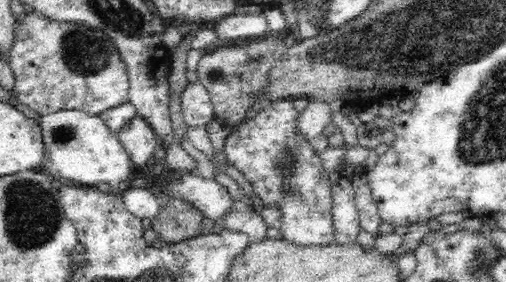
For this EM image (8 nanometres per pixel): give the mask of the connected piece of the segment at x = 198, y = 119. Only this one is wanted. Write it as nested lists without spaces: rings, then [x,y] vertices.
[[[188,82],[180,93],[181,118],[190,128],[205,127],[214,120],[214,106],[208,90],[200,82]]]

